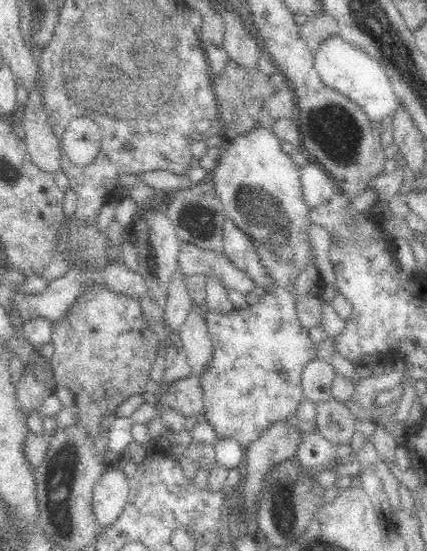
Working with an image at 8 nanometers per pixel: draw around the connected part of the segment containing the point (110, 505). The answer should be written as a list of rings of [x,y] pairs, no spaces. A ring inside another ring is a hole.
[[[109,465],[92,490],[92,509],[100,529],[117,520],[127,505],[130,488],[129,478],[121,466]]]

